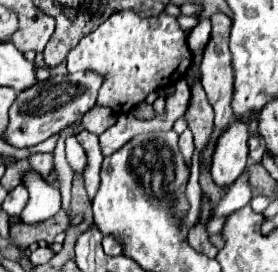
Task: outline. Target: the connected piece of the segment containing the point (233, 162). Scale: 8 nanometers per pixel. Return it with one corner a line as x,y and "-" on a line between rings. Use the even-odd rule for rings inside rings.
232,122
230,128
218,138
212,156
212,180
216,186
226,188
246,170
248,160
248,126
244,122

